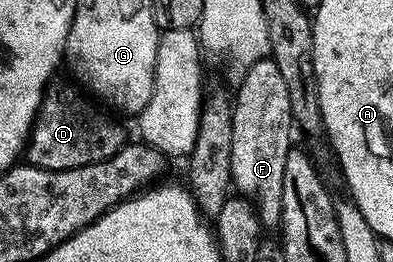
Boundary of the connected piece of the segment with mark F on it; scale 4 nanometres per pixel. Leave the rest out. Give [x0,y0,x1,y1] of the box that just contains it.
[232,57,293,228]

